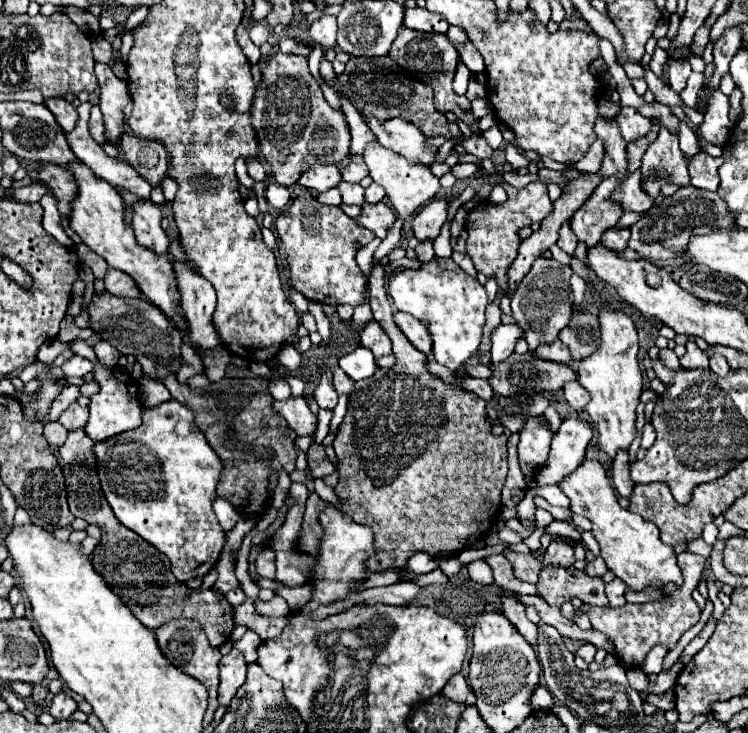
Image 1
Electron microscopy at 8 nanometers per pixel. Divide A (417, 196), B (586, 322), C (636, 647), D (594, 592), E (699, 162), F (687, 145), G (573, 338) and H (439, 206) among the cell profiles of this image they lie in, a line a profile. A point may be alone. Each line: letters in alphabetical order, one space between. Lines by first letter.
A
B G
C
D
E
F
H

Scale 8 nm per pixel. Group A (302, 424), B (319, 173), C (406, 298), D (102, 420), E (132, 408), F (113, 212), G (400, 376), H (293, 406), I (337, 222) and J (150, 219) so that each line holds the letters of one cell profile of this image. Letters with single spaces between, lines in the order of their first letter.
A H
B
C
D E
F
G
I
J

